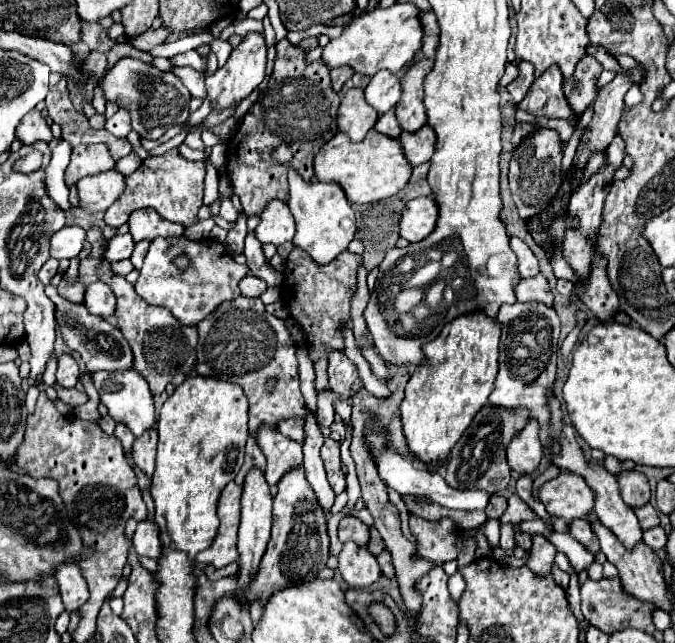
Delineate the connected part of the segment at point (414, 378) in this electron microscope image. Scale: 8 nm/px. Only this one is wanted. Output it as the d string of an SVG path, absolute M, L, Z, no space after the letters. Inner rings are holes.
M473 311L455 317L431 343L423 345L425 361L411 373L399 409L411 453L431 471L437 469L439 459L449 455L475 413L487 403L499 371L499 339L501 325L497 319Z

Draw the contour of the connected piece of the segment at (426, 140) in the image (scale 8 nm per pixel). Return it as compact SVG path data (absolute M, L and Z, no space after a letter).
M423 125L419 131L415 133L401 133L399 137L403 149L405 149L405 155L409 159L409 163L413 167L429 161L433 157L433 149L435 149L435 143L437 143L437 135L433 133L433 129L429 129L429 125Z

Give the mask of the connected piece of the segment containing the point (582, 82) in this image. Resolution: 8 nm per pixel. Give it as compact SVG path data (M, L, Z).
M585 55L575 69L575 75L571 79L565 79L563 83L563 93L571 105L571 109L575 111L575 115L581 117L581 113L585 111L587 105L591 105L595 101L595 81L601 73L601 65L595 61L595 57Z

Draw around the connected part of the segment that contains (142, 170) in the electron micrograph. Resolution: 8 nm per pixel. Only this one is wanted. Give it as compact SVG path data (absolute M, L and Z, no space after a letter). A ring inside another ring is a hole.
M177 149L167 151L159 157L147 157L137 171L127 177L127 187L121 197L105 211L105 223L113 229L123 225L129 219L129 213L135 209L151 207L163 219L175 221L181 225L191 225L197 221L197 211L203 205L203 179L205 165L201 161L185 161Z

